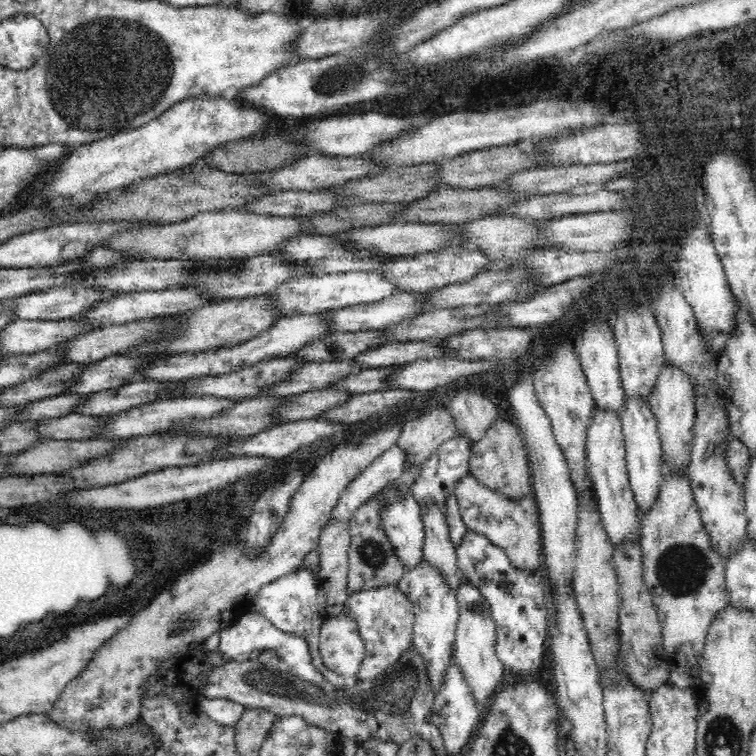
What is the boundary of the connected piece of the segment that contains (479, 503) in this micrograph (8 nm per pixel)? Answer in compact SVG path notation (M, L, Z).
M470 474L461 478L453 489L460 506L460 515L468 531L487 536L492 544L506 551L514 567L528 575L536 569L544 568L540 561L543 552L543 545L540 544L541 524L537 504L532 495L511 499L480 484Z

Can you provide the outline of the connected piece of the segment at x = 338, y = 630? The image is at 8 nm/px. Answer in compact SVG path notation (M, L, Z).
M344 612L328 615L320 629L317 655L321 666L342 676L357 678L366 656L364 639L357 622Z

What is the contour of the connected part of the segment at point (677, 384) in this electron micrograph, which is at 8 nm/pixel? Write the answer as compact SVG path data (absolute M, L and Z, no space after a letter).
M666 362L648 398L648 404L656 417L657 430L662 440L663 460L666 461L667 470L672 471L674 475L686 473L689 467L696 418L695 394L689 377L676 365Z

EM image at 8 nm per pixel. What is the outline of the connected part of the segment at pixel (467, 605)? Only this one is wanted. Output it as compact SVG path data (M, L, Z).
M470 581L461 582L457 588L459 619L455 632L454 659L482 713L487 709L491 696L503 680L504 663L497 655L497 630L490 605Z

